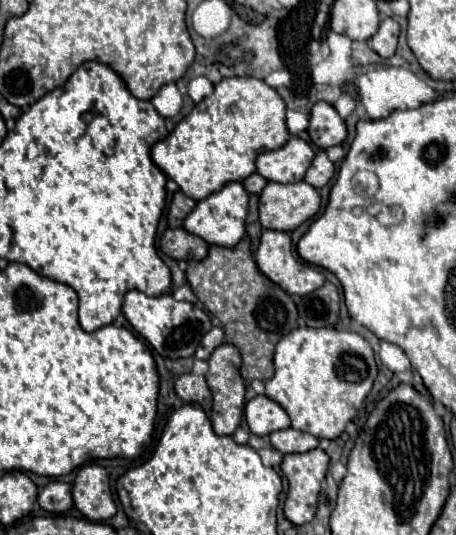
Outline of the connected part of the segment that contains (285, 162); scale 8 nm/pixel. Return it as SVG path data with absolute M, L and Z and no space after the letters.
M291 136L289 142L277 150L261 152L257 156L257 172L271 182L299 182L305 178L305 172L315 158L315 152L309 142Z

